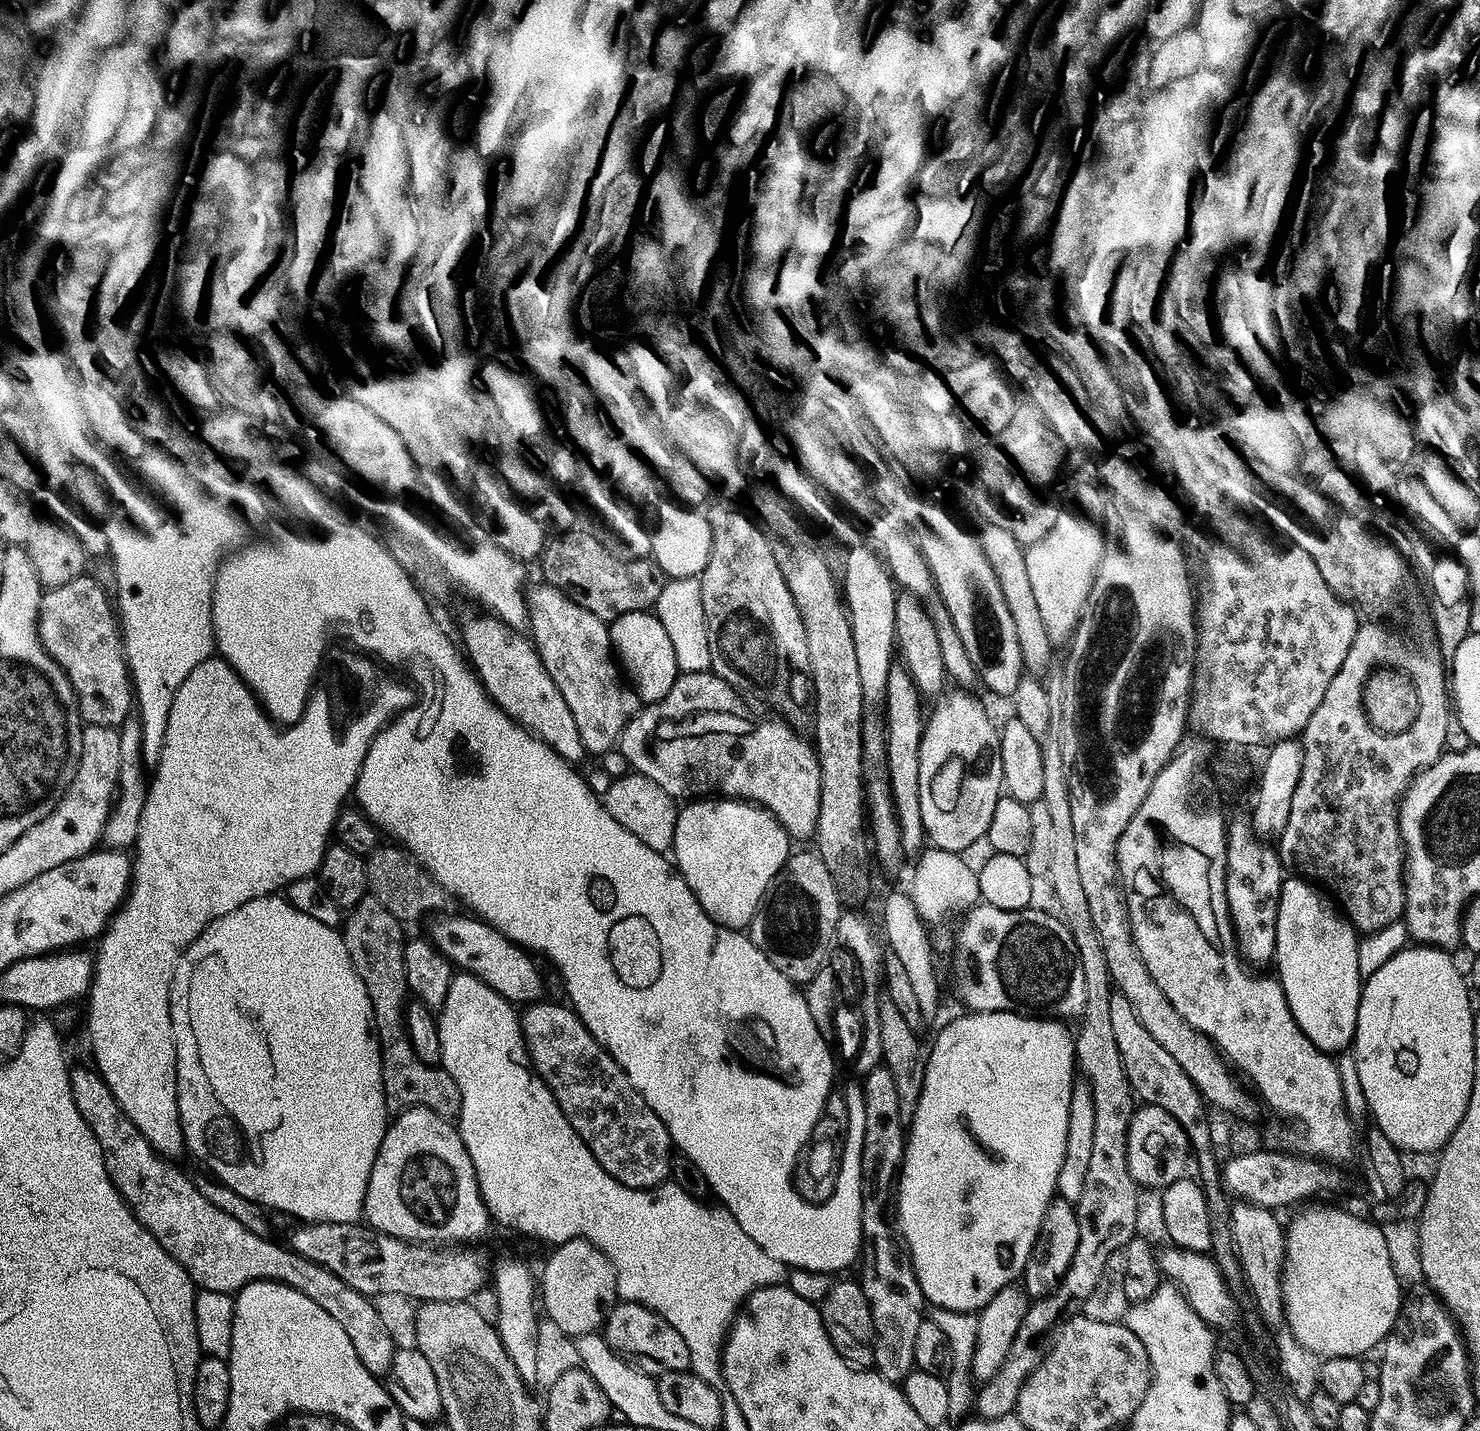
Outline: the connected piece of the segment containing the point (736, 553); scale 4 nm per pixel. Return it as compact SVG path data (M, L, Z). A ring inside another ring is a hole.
M728 508L724 516L712 524L710 558L700 580L706 635L709 642L714 642L714 632L722 624L724 616L746 610L750 616L758 616L766 626L770 626L776 646L782 652L782 660L788 662L790 672L802 686L810 686L806 630L802 626L798 606L794 606L794 598L790 590L786 590L786 582L782 582L778 562L774 562L769 533L749 516L740 508Z

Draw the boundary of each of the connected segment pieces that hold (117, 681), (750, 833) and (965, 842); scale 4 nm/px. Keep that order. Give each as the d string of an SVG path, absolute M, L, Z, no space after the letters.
M88 574L76 576L65 585L47 589L40 598L40 620L36 631L42 646L58 662L58 666L70 678L70 686L74 686L74 694L78 698L80 718L85 725L97 724L119 729L129 719L134 708L134 689L132 677L128 670L128 658L123 647L112 649L112 624L114 628L114 612L104 608L104 588Z
M700 798L675 813L674 842L670 849L675 867L690 886L700 908L715 924L722 928L744 930L760 909L760 902L772 886L772 880L785 868L790 855L790 837L776 817L759 804L745 802L740 798Z
M949 691L932 717L927 717L920 743L918 802L927 843L944 852L963 853L975 840L987 837L994 806L1002 795L1004 771L997 725L992 725L972 694L955 691Z

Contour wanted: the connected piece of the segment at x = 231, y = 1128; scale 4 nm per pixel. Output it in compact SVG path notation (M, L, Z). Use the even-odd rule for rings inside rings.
M273 894L270 896L259 896L234 910L230 910L226 915L219 916L214 922L210 922L202 930L199 938L192 941L183 952L180 953L180 961L176 963L176 969L172 971L172 985L168 991L168 1001L170 1002L170 1014L172 1015L172 1033L176 1043L176 1097L178 1098L178 1114L180 1115L180 1128L184 1132L184 1141L187 1151L193 1152L206 1167L209 1168L211 1175L217 1181L226 1185L232 1191L236 1191L242 1198L249 1199L250 1202L259 1204L265 1209L285 1212L289 1218L295 1218L300 1222L311 1222L313 1224L354 1224L363 1217L364 1199L366 1190L370 1182L372 1167L376 1161L378 1150L382 1146L384 1131L388 1129L390 1123L389 1105L384 1098L384 1080L380 1076L380 1062L382 1053L379 1043L374 1035L374 1021L372 1019L372 1003L366 994L366 986L362 978L353 971L347 973L348 980L340 980L344 976L345 970L351 969L352 959L346 950L346 942L343 935L335 927L323 925L317 919L310 917L308 913L303 913L296 909L283 895Z

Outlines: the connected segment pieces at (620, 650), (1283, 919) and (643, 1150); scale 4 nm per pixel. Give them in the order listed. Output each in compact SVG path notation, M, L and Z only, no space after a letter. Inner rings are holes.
M651 611L622 614L611 621L610 635L615 659L640 701L649 705L666 698L681 670L675 661L674 645L658 617Z
M1303 878L1285 879L1276 911L1274 968L1297 1026L1315 1048L1333 1050L1347 1044L1349 1047L1356 1035L1362 987L1358 970L1360 940L1356 929L1323 898L1315 883Z
M537 1002L529 1004L519 1013L520 1032L524 1036L524 1045L528 1051L529 1061L537 1076L543 1080L545 1086L551 1090L553 1098L558 1102L558 1106L562 1110L562 1114L570 1122L570 1126L574 1128L576 1133L582 1137L585 1146L594 1154L594 1158L600 1163L614 1179L622 1182L628 1188L657 1188L658 1185L665 1183L669 1179L674 1163L674 1145L672 1136L666 1130L666 1126L662 1122L662 1118L658 1118L658 1114L652 1109L648 1103L642 1098L642 1094L630 1081L628 1076L620 1067L618 1062L610 1055L604 1047L602 1047L595 1038L588 1032L587 1026L580 1021L580 1016L567 1003L564 1004L544 1004L545 1002Z

